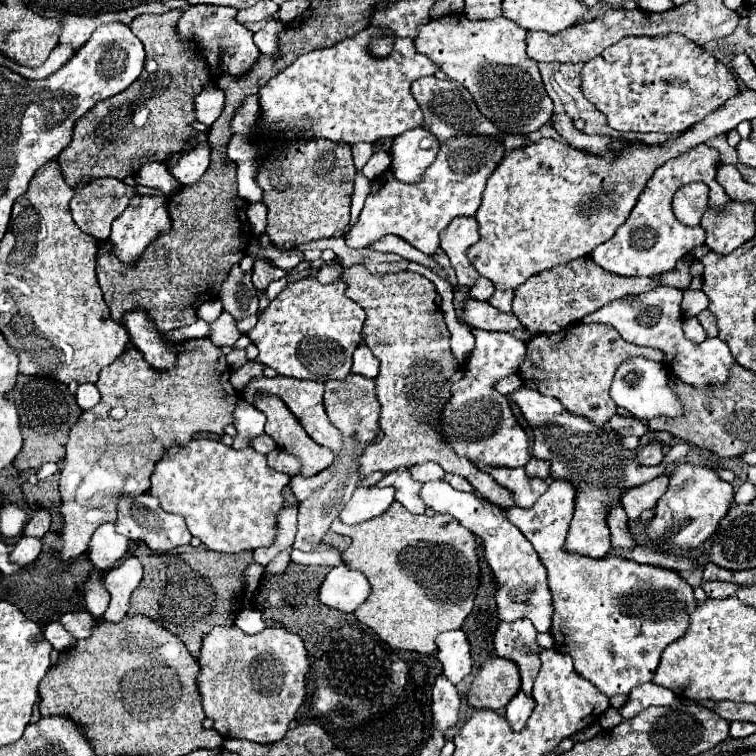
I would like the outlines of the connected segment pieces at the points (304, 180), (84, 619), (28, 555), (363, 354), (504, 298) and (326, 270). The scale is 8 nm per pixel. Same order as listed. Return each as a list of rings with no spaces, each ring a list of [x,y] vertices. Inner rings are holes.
[[[322,140],[278,144],[278,152],[266,156],[258,170],[258,184],[264,190],[262,202],[268,208],[268,238],[278,246],[296,248],[318,238],[342,236],[350,226],[350,196],[356,178],[352,148]],[[308,182],[316,182],[318,186],[308,188]],[[302,190],[310,190],[310,194],[302,194]]]
[[[66,612],[60,618],[60,624],[74,636],[74,638],[88,638],[92,634],[92,628],[96,626],[96,620],[90,612]]]
[[[22,536],[22,538],[16,542],[14,550],[10,552],[10,562],[12,562],[12,564],[18,564],[18,566],[26,566],[26,564],[30,564],[30,562],[34,562],[34,560],[38,558],[40,550],[42,550],[40,538]]]
[[[360,344],[354,350],[354,364],[352,364],[354,374],[362,374],[366,378],[376,378],[378,366],[380,366],[380,362],[374,358],[374,354],[370,352],[370,348],[366,344]]]
[[[496,290],[488,302],[490,302],[494,308],[498,308],[500,312],[510,312],[510,310],[512,310],[513,298],[514,292],[510,292],[510,290],[506,290],[506,292]]]
[[[326,264],[326,266],[322,266],[320,268],[320,272],[318,272],[318,280],[322,282],[322,284],[330,284],[330,282],[334,282],[334,280],[338,280],[340,276],[342,276],[342,264]]]

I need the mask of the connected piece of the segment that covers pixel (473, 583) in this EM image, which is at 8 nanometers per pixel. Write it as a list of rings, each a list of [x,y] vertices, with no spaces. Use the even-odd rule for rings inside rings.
[[[392,502],[392,506],[384,514],[356,526],[342,524],[336,518],[330,530],[352,538],[352,544],[344,550],[344,564],[352,570],[360,570],[372,586],[372,594],[368,596],[368,600],[354,612],[356,618],[362,624],[370,626],[392,650],[432,654],[436,652],[434,638],[440,632],[458,630],[466,616],[472,612],[474,596],[480,582],[480,566],[476,552],[478,544],[474,534],[468,528],[460,526],[460,522],[456,522],[448,514],[418,516],[410,514],[398,502]]]

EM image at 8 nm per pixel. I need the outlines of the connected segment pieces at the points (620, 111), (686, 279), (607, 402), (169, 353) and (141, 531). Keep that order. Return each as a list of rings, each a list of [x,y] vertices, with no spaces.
[[[678,34],[620,40],[584,64],[580,86],[584,96],[608,118],[608,124],[620,132],[680,134],[738,94],[730,68]]]
[[[680,260],[680,262],[676,264],[676,268],[670,270],[670,272],[666,272],[666,274],[662,274],[660,280],[662,280],[664,286],[674,286],[674,288],[678,288],[678,290],[688,288],[688,284],[690,284],[690,280],[692,280],[692,276],[688,274],[688,262],[686,262],[686,260]]]
[[[572,324],[556,334],[534,336],[528,342],[528,354],[520,366],[520,376],[528,380],[528,384],[534,384],[538,392],[558,398],[568,412],[586,416],[594,424],[604,426],[616,414],[616,404],[610,398],[612,378],[618,366],[632,356],[662,362],[662,352],[624,342],[610,326]]]
[[[140,310],[126,312],[124,316],[126,330],[130,334],[130,340],[134,346],[144,354],[146,362],[150,362],[152,368],[166,370],[176,364],[178,352],[174,350],[176,344],[166,344],[160,338],[160,332],[156,330],[154,322]]]
[[[140,494],[136,498],[122,498],[120,500],[120,512],[118,512],[116,528],[126,538],[140,540],[140,542],[148,544],[148,548],[152,548],[156,552],[168,552],[172,548],[190,544],[190,540],[192,540],[192,534],[188,532],[184,518],[164,512],[160,508],[160,502],[154,496],[150,496],[150,494]]]

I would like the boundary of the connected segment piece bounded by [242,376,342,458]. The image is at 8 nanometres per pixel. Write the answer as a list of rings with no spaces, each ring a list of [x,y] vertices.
[[[258,376],[254,380],[250,380],[246,384],[246,388],[242,390],[244,398],[248,404],[254,404],[254,398],[258,398],[260,394],[270,394],[270,396],[278,396],[288,408],[290,412],[298,418],[298,422],[302,424],[302,428],[306,430],[306,434],[310,434],[310,438],[322,446],[328,446],[334,452],[334,458],[340,456],[342,450],[342,434],[330,424],[326,412],[324,412],[324,404],[322,404],[322,394],[324,394],[324,382],[310,382],[310,380],[296,380],[296,378],[286,378],[286,376],[274,376],[274,378],[266,378],[266,376]]]

